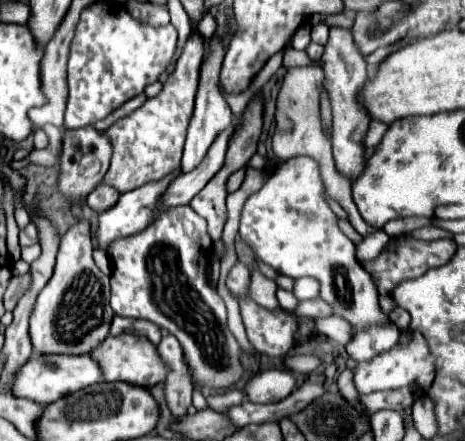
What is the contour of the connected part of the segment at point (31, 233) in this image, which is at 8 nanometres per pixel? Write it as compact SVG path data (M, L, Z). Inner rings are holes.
M28 224L24 230L20 230L20 246L32 246L38 242L38 230L34 224Z

